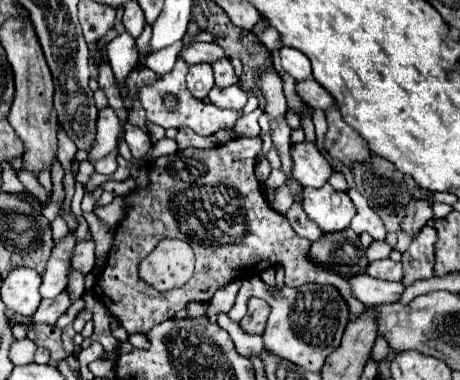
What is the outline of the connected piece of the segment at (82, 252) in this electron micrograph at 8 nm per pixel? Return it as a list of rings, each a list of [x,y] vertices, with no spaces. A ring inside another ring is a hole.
[[[79,242],[73,250],[71,256],[71,266],[83,274],[89,274],[95,266],[95,244],[89,242]]]

